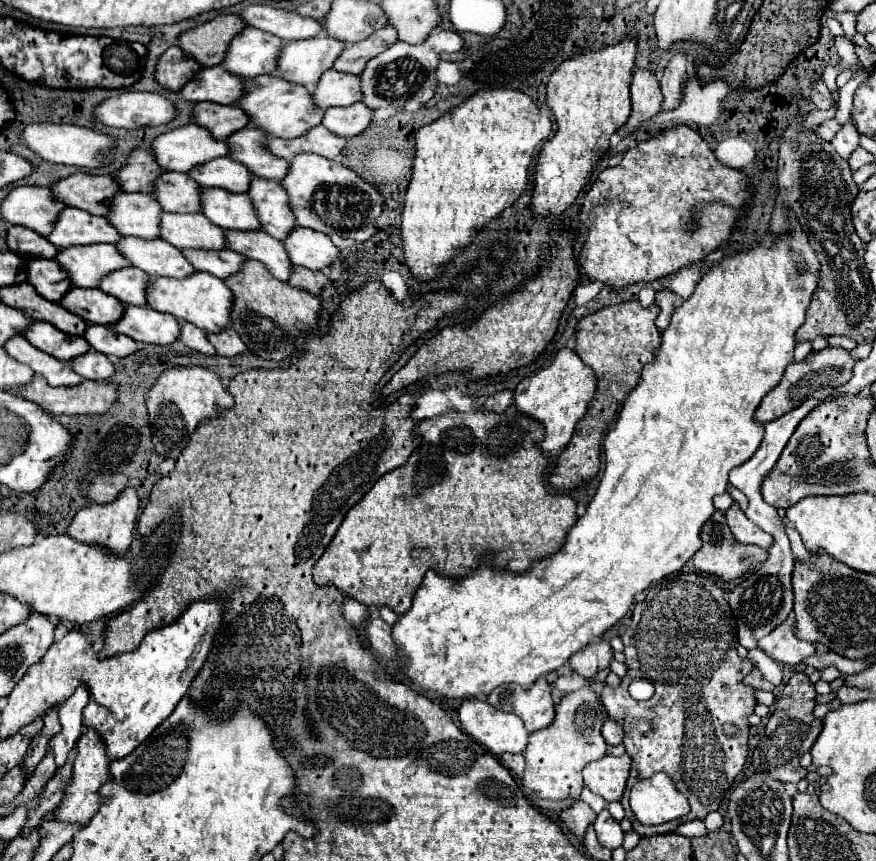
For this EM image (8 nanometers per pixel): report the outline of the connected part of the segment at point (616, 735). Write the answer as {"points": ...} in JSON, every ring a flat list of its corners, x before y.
{"points":[[608,719,608,721,602,725,602,737,604,737,604,741,608,743,608,747,618,745,618,743,622,741,622,727,610,723,610,719]]}

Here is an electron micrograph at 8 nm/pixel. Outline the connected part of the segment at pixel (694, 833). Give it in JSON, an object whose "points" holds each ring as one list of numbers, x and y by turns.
{"points":[[696,819,696,821,690,821,690,823,678,825,678,829,674,833,686,835,686,837,702,837,702,835,706,835,706,825,704,825,702,819]]}

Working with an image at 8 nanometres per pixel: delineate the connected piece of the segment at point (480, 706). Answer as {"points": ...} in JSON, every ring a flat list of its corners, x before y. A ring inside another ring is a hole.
{"points":[[464,699,458,707,458,719,460,719,460,725,462,725,464,733,474,737,486,751,490,751,496,757,500,757,506,751,524,753,524,749,528,745,528,731,524,727,522,719,516,713,506,713,506,711,500,711,500,709,492,707,488,701]]}

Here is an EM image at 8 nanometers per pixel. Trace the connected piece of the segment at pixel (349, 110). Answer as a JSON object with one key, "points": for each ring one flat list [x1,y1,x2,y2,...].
{"points":[[354,103,350,107,326,109,322,125,334,135,348,139,358,135,362,129,366,129,370,123,370,117,372,117,372,109,368,109,362,103]]}

